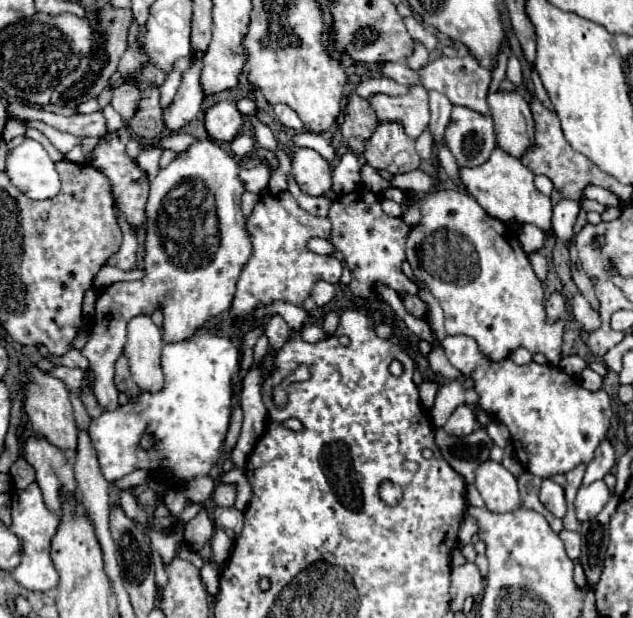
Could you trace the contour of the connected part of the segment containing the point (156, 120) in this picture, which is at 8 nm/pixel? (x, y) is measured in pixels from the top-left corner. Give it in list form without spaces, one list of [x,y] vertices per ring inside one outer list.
[[[151,87],[143,91],[143,99],[139,103],[139,109],[135,111],[129,127],[131,131],[143,139],[145,143],[151,143],[161,137],[163,133],[163,109],[159,103],[159,89]]]

